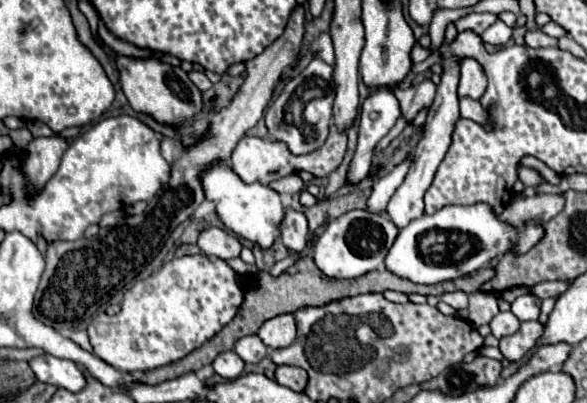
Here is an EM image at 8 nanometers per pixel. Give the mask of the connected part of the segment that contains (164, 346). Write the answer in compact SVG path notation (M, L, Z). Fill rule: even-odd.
M207 255L179 257L179 259L167 261L157 271L157 275L135 283L125 293L121 311L113 317L97 315L95 321L89 323L87 333L89 333L89 341L93 345L95 355L101 357L105 363L109 363L111 367L119 371L141 373L141 371L163 367L175 359L185 357L193 349L201 347L223 325L227 325L235 317L241 301L243 301L243 289L237 285L235 271L225 261L209 259Z

